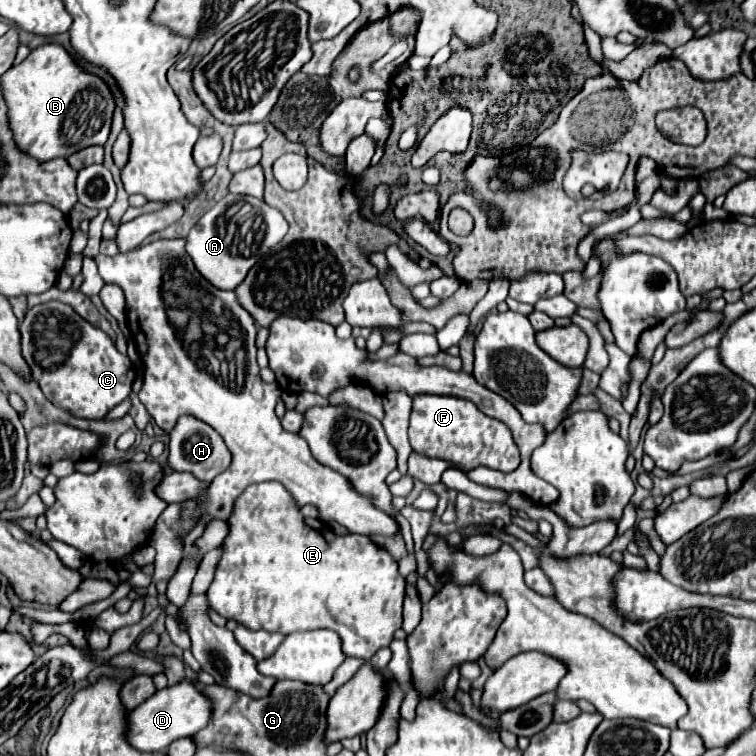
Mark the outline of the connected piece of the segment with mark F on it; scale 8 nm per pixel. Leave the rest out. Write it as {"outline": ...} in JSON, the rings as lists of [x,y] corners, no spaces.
{"outline":[[[417,394],[413,398],[409,442],[415,452],[427,458],[447,460],[463,472],[479,466],[499,472],[513,472],[521,462],[511,430],[503,422],[485,416],[473,402],[455,396]]]}

